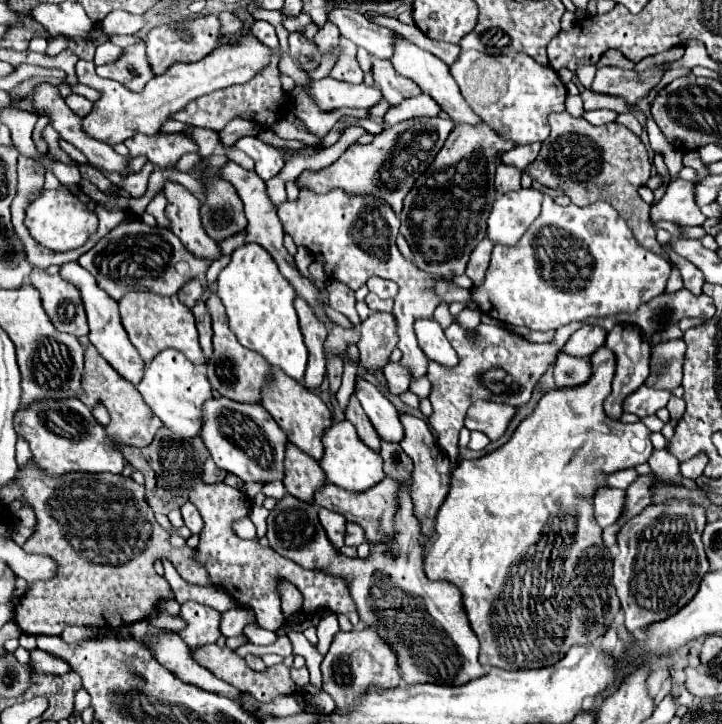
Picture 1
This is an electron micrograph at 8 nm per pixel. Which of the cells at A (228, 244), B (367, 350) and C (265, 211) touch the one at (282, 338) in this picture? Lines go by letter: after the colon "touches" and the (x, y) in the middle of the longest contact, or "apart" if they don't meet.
A: touches (237, 248)
B: apart
C: touches (275, 264)

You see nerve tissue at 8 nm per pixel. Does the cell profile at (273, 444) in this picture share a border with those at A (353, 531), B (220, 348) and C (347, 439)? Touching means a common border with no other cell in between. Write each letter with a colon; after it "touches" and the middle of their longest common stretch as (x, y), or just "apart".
A: apart
B: touches (236, 400)
C: apart

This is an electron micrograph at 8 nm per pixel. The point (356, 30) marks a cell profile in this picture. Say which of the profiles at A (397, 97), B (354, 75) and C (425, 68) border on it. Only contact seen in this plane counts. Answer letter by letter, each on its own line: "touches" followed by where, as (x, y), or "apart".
A: touches (382, 58)
B: touches (349, 40)
C: touches (394, 48)

